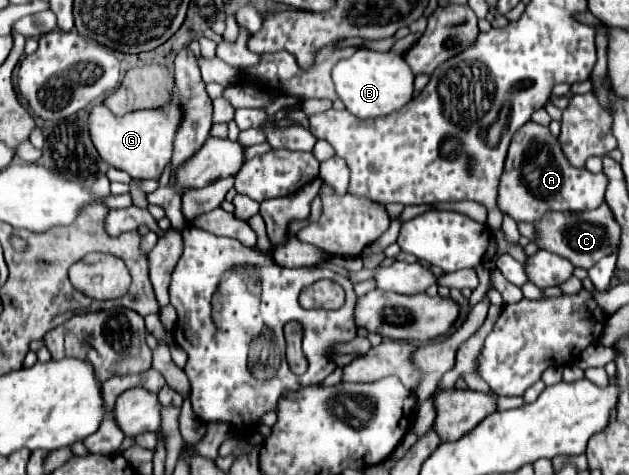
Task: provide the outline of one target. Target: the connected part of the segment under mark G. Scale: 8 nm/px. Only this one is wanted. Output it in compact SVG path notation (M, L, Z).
M173 97L173 101L161 109L133 111L125 113L123 117L115 117L105 105L95 105L89 113L89 135L107 165L127 171L133 179L153 179L159 177L165 165L171 161L173 137L179 123L181 109L177 97Z

